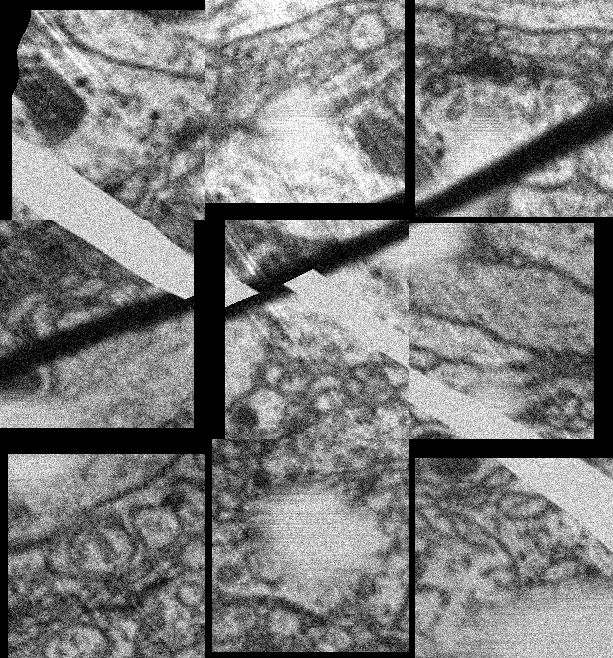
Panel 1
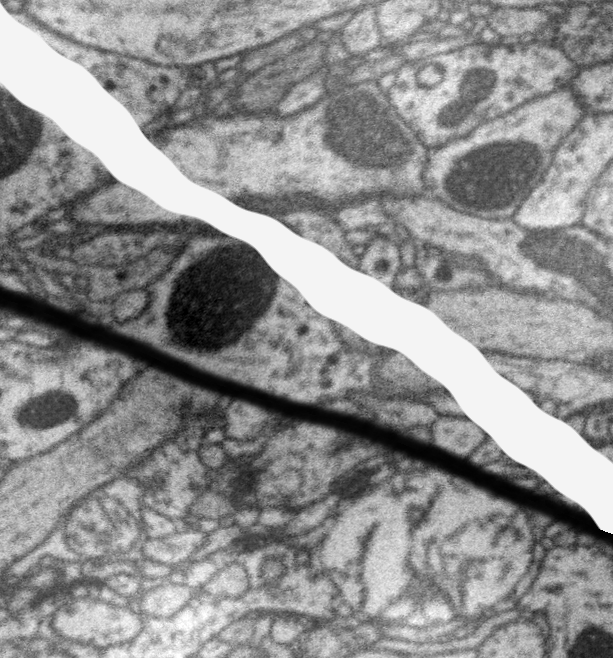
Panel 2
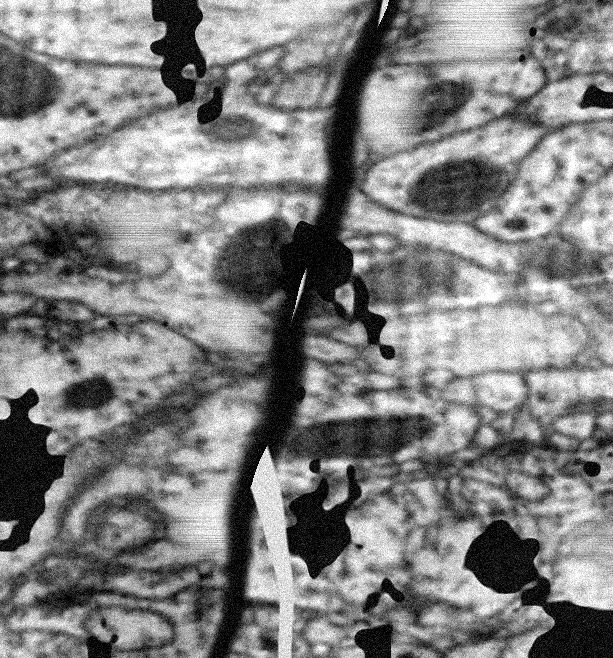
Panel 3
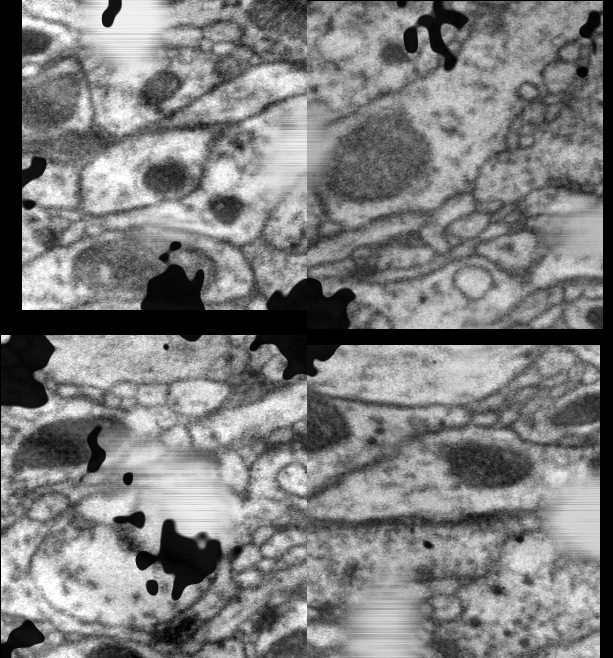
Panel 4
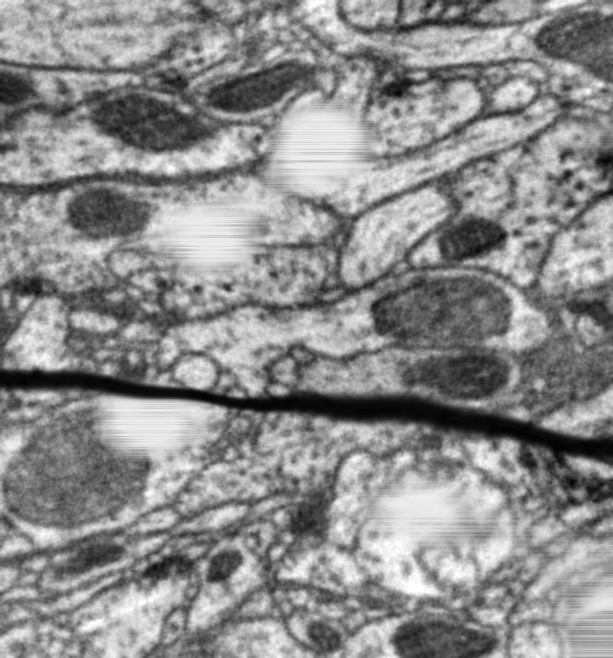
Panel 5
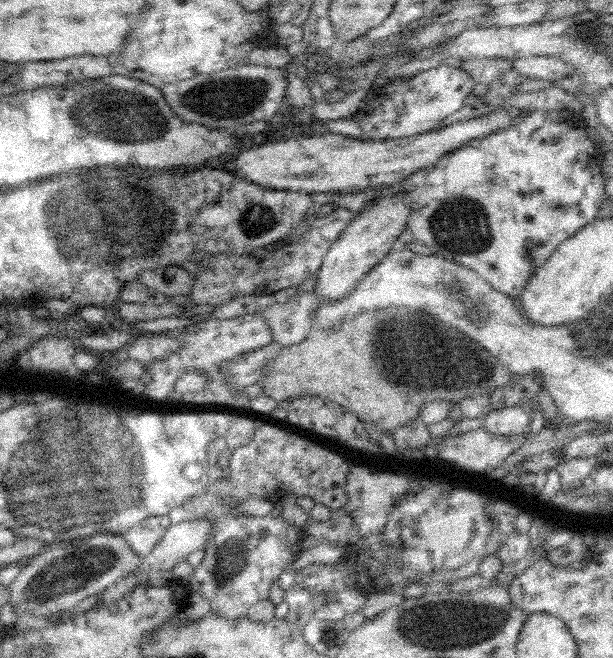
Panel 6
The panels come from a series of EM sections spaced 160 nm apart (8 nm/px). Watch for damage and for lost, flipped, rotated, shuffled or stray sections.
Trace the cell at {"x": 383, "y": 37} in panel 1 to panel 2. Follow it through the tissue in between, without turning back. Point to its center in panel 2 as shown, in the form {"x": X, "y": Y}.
{"x": 361, "y": 35}

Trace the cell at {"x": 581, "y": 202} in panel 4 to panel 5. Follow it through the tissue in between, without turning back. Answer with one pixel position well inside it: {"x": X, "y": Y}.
{"x": 212, "y": 521}

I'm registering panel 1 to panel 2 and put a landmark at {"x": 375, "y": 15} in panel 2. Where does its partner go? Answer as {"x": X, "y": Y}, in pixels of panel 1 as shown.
{"x": 376, "y": 1}

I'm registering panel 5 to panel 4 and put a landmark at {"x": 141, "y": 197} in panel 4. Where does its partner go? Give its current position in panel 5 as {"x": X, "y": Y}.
{"x": 424, "y": 237}

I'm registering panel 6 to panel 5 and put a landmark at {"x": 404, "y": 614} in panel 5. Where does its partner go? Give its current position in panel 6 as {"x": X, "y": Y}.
{"x": 406, "y": 606}

